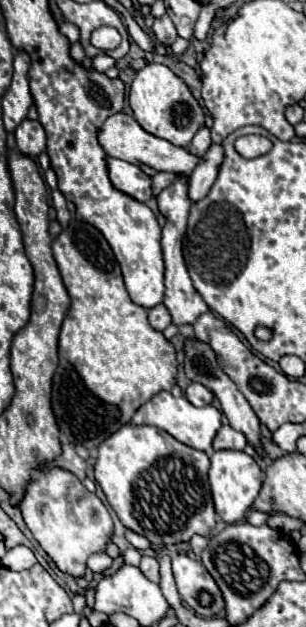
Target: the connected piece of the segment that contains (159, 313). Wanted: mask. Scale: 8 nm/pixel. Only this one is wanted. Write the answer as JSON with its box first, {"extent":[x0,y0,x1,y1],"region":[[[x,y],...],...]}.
{"extent":[149,304,171,332],"region":[[[163,304],[149,310],[149,324],[157,332],[163,332],[171,324],[171,316],[169,316],[169,312],[167,312],[167,308]]]}

